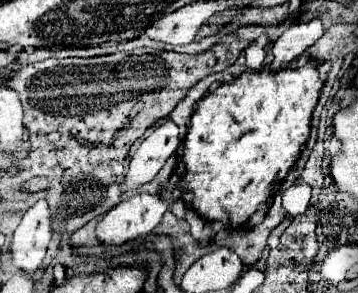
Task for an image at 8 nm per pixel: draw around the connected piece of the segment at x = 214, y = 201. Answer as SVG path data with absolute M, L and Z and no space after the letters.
M309 59L303 67L287 67L273 71L265 65L259 71L243 71L231 83L223 83L219 89L209 93L197 103L195 113L191 115L189 131L183 141L181 163L187 169L187 175L181 179L179 189L193 193L193 205L203 219L223 221L233 227L243 225L255 211L257 205L267 199L267 193L281 185L291 165L297 161L307 137L311 113L317 105L323 79L319 75L319 61Z

